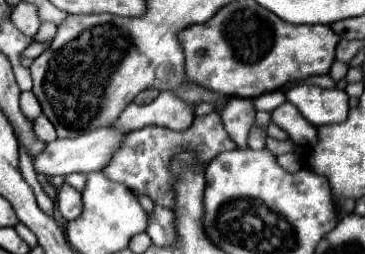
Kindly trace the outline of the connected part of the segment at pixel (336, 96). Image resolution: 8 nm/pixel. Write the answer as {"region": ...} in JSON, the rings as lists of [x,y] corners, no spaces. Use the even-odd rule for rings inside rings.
{"region":[[[295,86],[285,92],[287,100],[293,102],[299,112],[313,124],[313,126],[325,126],[325,124],[337,124],[347,118],[347,94],[331,88],[323,90],[319,86]]]}

